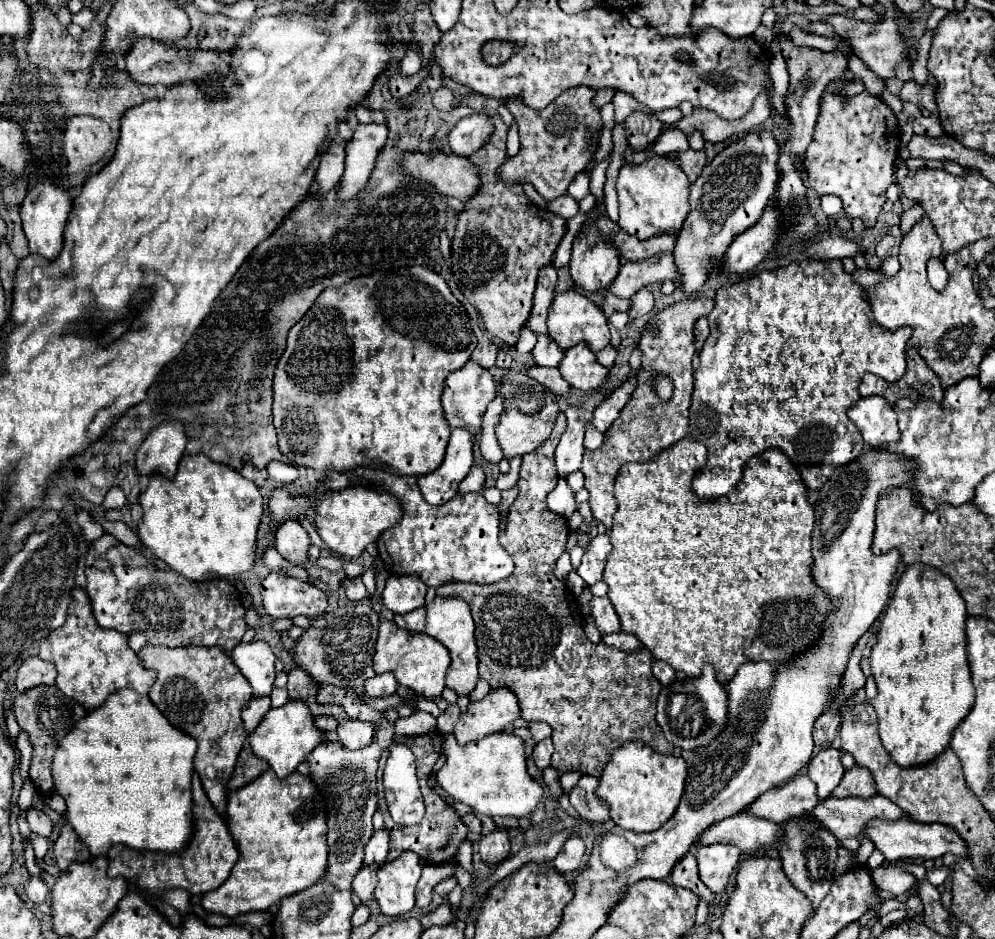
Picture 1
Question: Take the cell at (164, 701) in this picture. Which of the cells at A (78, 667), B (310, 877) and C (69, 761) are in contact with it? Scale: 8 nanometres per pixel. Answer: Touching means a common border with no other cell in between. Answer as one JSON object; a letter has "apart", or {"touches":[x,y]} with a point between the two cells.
{"A":{"touches":[148,668]},"B":{"touches":[226,805]},"C":{"touches":[176,727]}}

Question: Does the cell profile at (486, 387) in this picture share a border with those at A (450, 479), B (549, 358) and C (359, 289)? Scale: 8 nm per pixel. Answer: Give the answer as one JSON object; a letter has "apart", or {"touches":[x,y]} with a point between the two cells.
{"A":{"touches":[464,428]},"B":"apart","C":{"touches":[442,393]}}

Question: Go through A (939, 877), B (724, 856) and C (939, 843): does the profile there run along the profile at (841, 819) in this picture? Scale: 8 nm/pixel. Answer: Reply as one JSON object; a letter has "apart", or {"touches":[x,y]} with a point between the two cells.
{"A":"apart","B":"apart","C":{"touches":[884,819]}}

